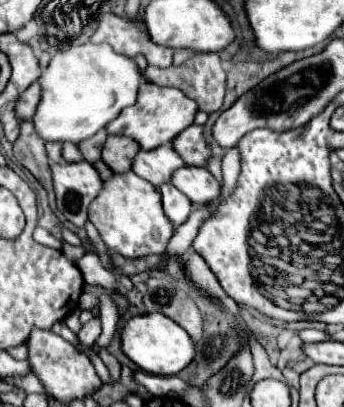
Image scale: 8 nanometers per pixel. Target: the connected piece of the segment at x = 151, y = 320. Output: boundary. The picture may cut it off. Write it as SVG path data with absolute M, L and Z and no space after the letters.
M147 313L147 315L135 315L125 321L121 329L121 349L139 369L147 373L177 375L193 359L195 343L191 341L185 329L181 329L163 313Z

